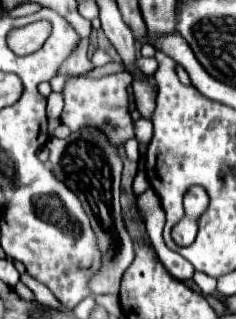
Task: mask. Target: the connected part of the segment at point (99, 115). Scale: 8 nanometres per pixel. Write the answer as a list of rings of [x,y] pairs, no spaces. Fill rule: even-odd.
[[[128,72],[108,74],[98,80],[82,78],[82,76],[72,78],[62,90],[64,102],[66,102],[64,114],[60,116],[62,124],[66,124],[72,132],[76,132],[76,128],[82,128],[82,126],[100,128],[100,132],[108,136],[108,142],[114,148],[124,146],[130,138],[136,138],[134,122],[130,118],[130,108],[128,108],[130,106],[130,94],[128,94],[130,84],[132,84],[132,76],[128,76]]]

